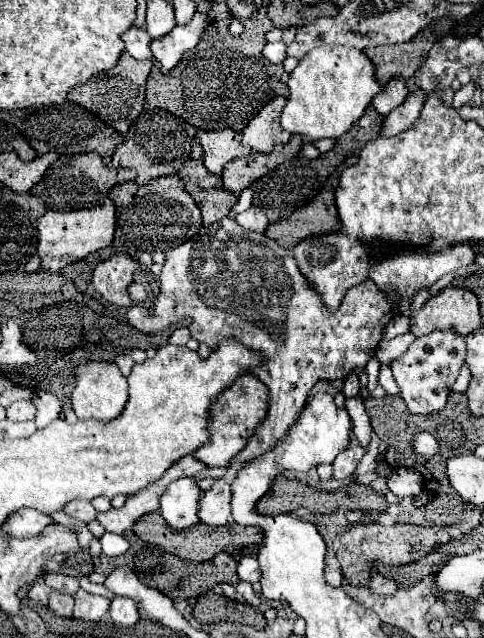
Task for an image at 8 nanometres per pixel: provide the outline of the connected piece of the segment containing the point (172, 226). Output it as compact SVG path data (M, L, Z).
M178 175L158 177L148 185L138 185L136 181L120 183L110 189L108 197L116 203L116 237L112 247L118 253L168 251L190 241L202 229L200 209Z

